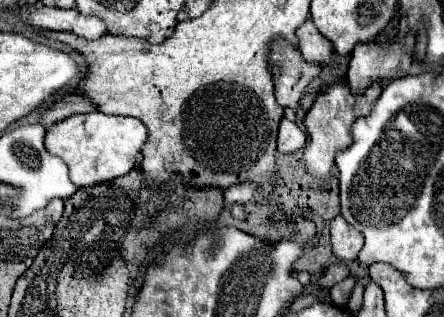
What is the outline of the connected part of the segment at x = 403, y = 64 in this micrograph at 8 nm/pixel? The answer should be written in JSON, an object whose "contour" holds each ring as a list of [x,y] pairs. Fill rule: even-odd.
{"contour":[[[406,37],[404,45],[358,45],[352,51],[350,67],[348,67],[348,85],[354,97],[362,95],[374,81],[388,81],[396,77],[404,77],[414,63],[412,49],[416,45],[416,37]]]}

